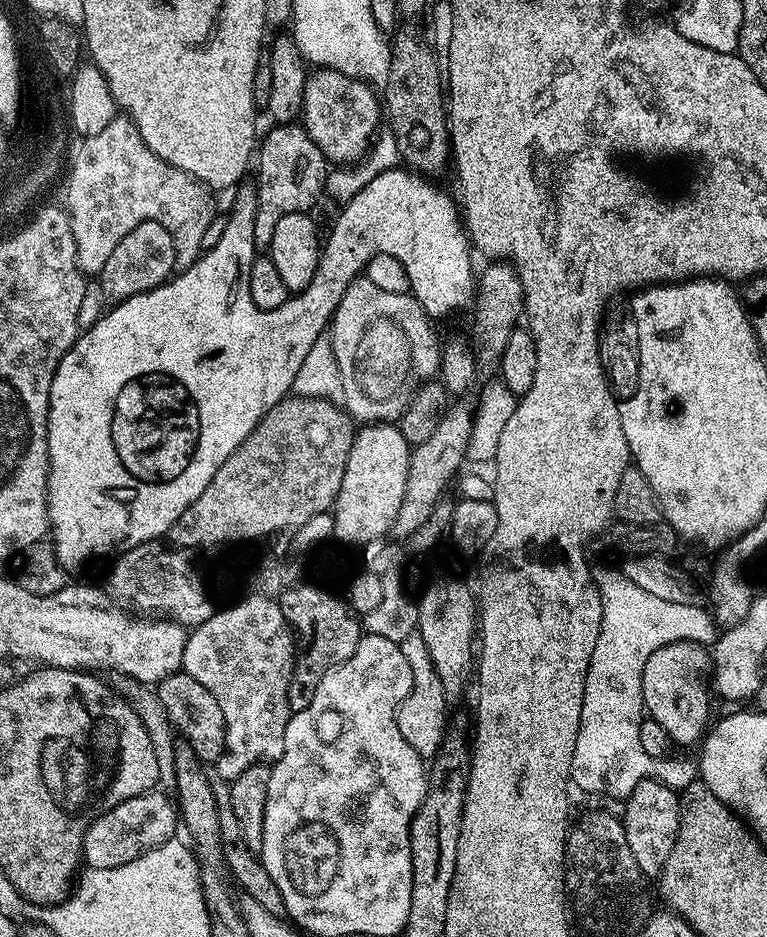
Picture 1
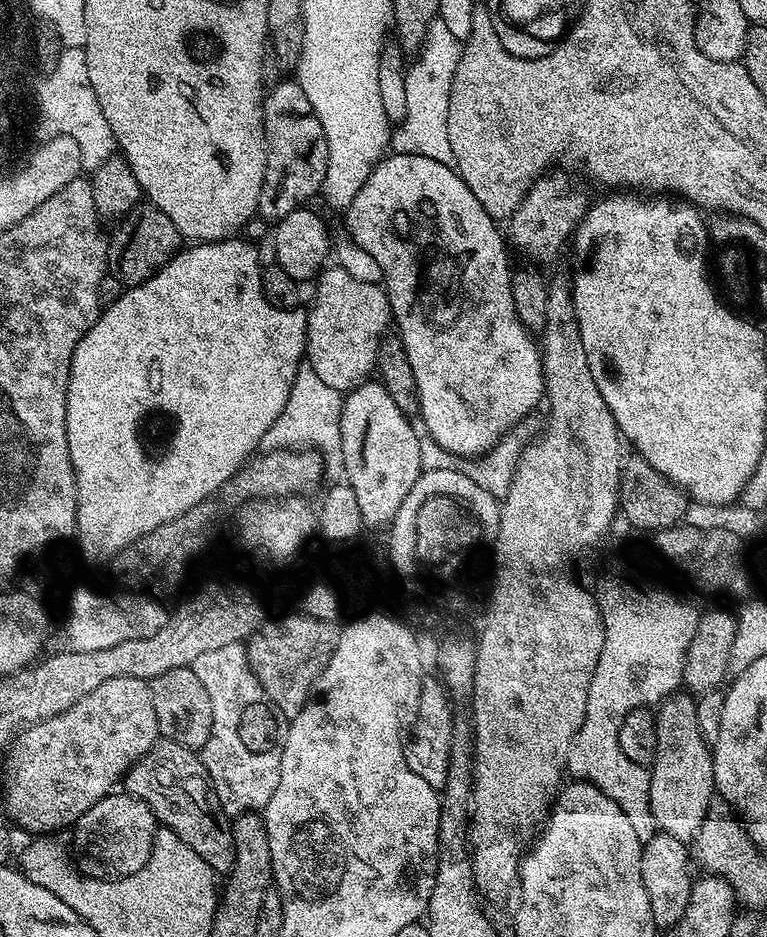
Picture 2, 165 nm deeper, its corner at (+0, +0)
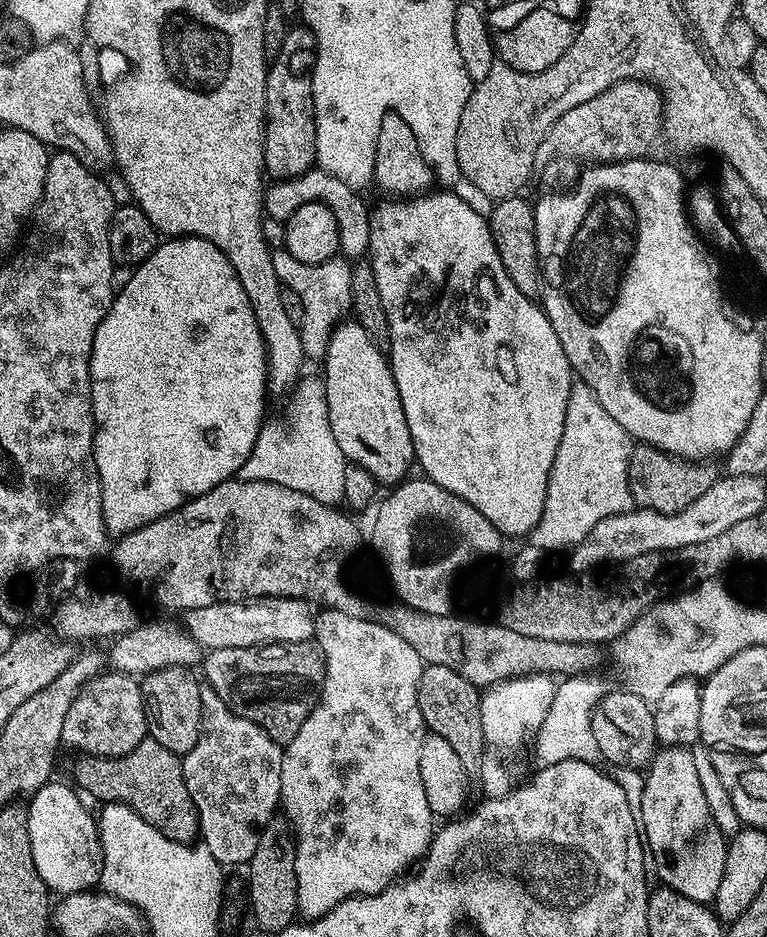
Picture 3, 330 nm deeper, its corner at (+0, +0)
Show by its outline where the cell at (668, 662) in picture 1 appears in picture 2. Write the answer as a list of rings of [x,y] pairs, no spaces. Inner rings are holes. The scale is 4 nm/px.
[[[673,694],[656,712],[658,750],[650,765],[650,810],[657,829],[665,836],[695,841],[716,792],[712,749],[700,730],[700,716],[691,695]]]

